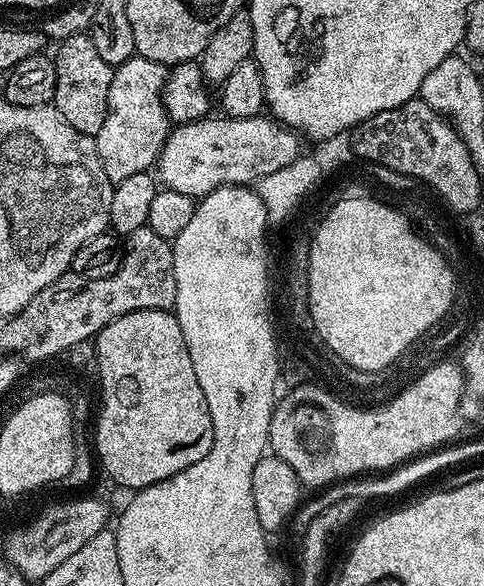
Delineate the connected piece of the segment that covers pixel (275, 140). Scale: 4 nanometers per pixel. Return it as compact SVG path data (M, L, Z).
M210 115L202 121L177 125L170 128L169 138L161 149L159 158L159 181L164 188L183 191L183 195L194 199L206 197L224 185L250 185L252 186L261 177L278 171L281 167L302 156L302 138L292 129L281 124L280 121L269 115L255 117L231 117L228 115Z

